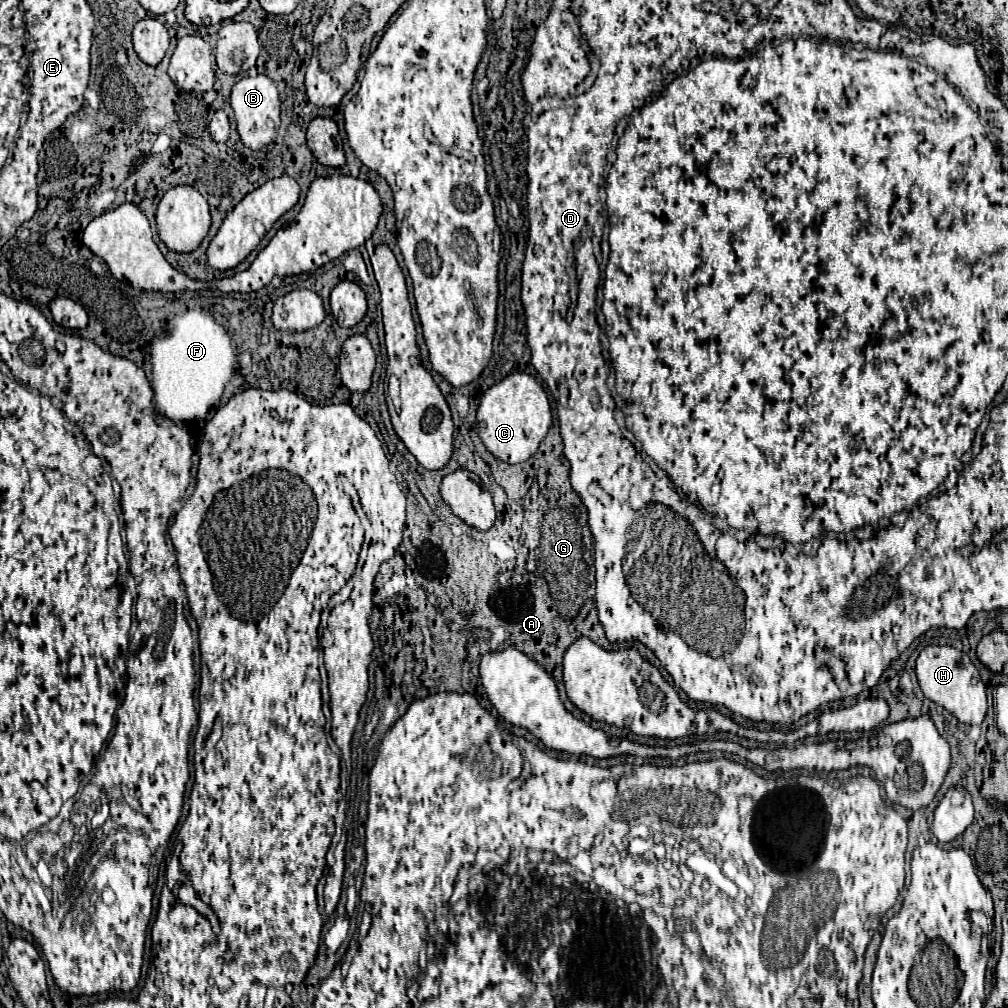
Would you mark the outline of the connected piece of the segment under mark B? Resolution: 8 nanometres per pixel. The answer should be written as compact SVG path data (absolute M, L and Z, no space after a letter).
M258 74L254 78L250 76L240 78L232 88L230 104L232 104L236 128L244 146L248 146L250 150L260 150L272 142L280 126L280 98L278 98L276 84L268 76Z

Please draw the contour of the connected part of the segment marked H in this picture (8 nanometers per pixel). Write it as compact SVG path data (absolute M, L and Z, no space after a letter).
M926 646L918 660L916 660L916 676L920 682L920 688L924 696L942 708L946 708L950 714L954 714L962 724L982 724L986 718L988 702L986 702L986 686L972 664L972 660L950 646Z

